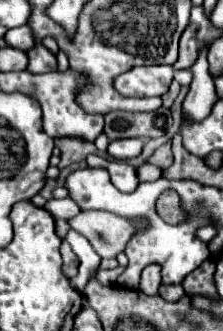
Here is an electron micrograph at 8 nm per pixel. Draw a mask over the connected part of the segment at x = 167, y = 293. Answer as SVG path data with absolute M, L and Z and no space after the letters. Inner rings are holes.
M161 284L158 291L159 295L163 297L168 302L176 302L181 297L185 295L185 292L183 290L183 287L181 287L181 284L175 284L175 285L163 285ZM174 288L177 289L174 290Z

